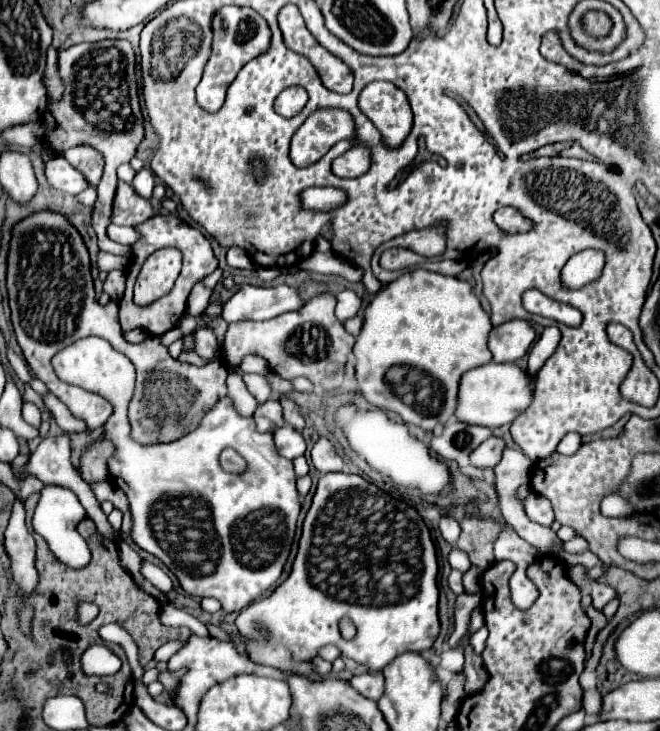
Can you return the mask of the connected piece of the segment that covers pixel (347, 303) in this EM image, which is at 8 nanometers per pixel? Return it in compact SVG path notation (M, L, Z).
M342 290L336 296L336 300L338 300L336 306L338 306L338 318L340 318L340 322L346 322L346 320L354 318L358 314L360 306L362 306L362 300L358 298L358 294L354 290Z

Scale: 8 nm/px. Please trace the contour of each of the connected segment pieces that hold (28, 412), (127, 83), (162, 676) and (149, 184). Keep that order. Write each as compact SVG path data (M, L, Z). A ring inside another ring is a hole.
M24 402L24 408L22 408L22 416L28 424L32 424L34 428L40 428L40 410L30 404L30 402Z
M102 40L102 42L92 42L92 44L76 44L76 46L70 46L68 50L60 52L58 66L60 66L60 78L66 84L66 92L64 92L64 100L50 102L48 112L44 112L44 122L46 122L44 138L56 154L62 154L66 148L70 148L70 144L80 144L80 142L94 144L94 148L98 148L102 152L106 166L104 166L104 176L98 184L98 202L96 202L94 214L92 214L92 228L98 234L98 246L102 252L120 254L120 256L126 256L130 260L134 256L132 246L120 246L120 244L112 242L106 234L106 228L110 226L112 202L114 202L116 186L118 186L116 168L120 164L130 162L136 154L136 148L144 140L144 116L142 116L140 96L138 96L134 50L132 50L128 40Z
M181 669L176 672L160 672L158 681L164 686L165 690L169 695L172 694L172 691L178 684L180 678L187 672L185 669Z
M148 168L140 170L136 173L132 186L140 196L146 199L152 198L155 187L154 174Z

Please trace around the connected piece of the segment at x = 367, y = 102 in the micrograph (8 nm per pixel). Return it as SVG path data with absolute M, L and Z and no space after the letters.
M370 82L358 96L360 110L380 130L382 144L400 148L412 130L412 110L406 94L392 82Z

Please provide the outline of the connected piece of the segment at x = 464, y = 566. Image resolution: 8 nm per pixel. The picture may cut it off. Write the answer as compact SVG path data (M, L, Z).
M454 548L454 550L448 554L448 562L450 562L450 566L452 566L454 570L460 570L462 574L466 574L466 572L470 570L470 560L468 560L468 556L466 556L462 550L458 550L458 548Z

